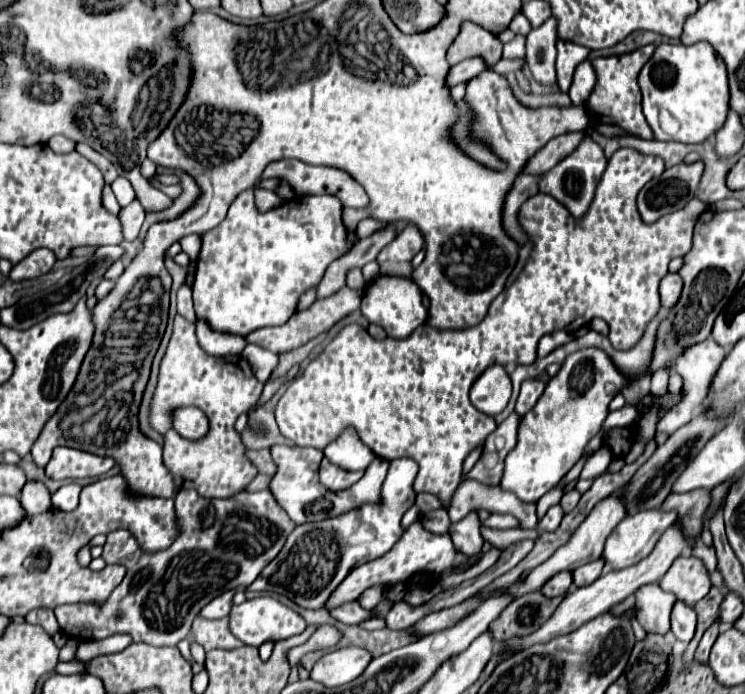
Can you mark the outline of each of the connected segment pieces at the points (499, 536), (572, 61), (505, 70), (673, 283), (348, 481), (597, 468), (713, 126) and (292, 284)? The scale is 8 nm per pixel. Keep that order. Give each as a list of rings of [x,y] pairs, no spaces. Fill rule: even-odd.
[[[481,528],[481,534],[487,542],[491,542],[495,548],[507,548],[511,544],[523,540],[523,538],[537,538],[537,530],[491,530],[491,528]]]
[[[559,40],[557,42],[557,88],[567,94],[569,86],[573,82],[575,68],[589,58],[589,48],[583,48],[581,44]]]
[[[501,58],[501,60],[493,66],[493,70],[495,70],[497,74],[503,74],[503,76],[505,76],[505,74],[509,74],[509,72],[511,72],[511,68],[523,68],[523,64],[525,64],[525,62],[523,62],[523,60],[519,60],[519,58],[517,58],[517,60]]]
[[[667,274],[661,280],[659,286],[659,294],[661,294],[661,306],[671,310],[677,306],[679,298],[681,298],[681,290],[683,290],[683,280],[679,274]]]
[[[323,460],[321,462],[319,474],[321,474],[319,476],[321,478],[321,484],[327,486],[329,490],[333,490],[333,492],[341,492],[341,490],[351,488],[363,476],[363,472],[345,472],[345,470],[329,464],[329,460]]]
[[[601,448],[597,454],[593,454],[589,458],[589,462],[585,464],[585,468],[583,468],[579,478],[581,480],[595,480],[597,476],[601,476],[609,468],[609,462],[611,462],[609,452],[605,452],[605,448]]]
[[[707,42],[693,46],[661,44],[639,74],[643,94],[643,114],[655,134],[655,140],[675,140],[701,144],[717,134],[729,112],[729,82],[725,62]],[[665,114],[675,122],[665,122]]]
[[[243,190],[231,202],[225,220],[201,236],[201,252],[193,282],[193,304],[197,318],[207,322],[215,332],[239,336],[247,336],[249,332],[265,326],[285,324],[297,312],[299,298],[321,282],[327,266],[351,250],[341,212],[341,200],[331,194],[297,196],[275,210],[259,212],[253,202],[253,192]]]

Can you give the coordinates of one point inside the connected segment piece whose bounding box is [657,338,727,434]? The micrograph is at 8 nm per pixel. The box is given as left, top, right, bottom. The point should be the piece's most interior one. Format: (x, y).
(697, 363)

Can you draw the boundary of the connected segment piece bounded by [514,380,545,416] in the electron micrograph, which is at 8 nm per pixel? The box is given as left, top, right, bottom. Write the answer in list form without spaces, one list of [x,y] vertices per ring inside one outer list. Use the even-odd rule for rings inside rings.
[[[525,380],[523,386],[521,386],[521,394],[517,398],[514,411],[517,414],[521,414],[521,416],[527,414],[533,408],[533,404],[541,398],[543,390],[545,390],[543,382],[539,382],[539,380]]]

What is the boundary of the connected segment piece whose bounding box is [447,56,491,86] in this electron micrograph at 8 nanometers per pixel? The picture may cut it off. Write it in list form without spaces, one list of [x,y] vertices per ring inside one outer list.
[[[481,56],[467,58],[467,60],[451,66],[447,84],[449,84],[449,86],[455,86],[455,84],[459,84],[459,82],[471,80],[473,76],[477,76],[477,74],[481,74],[481,72],[485,72],[485,70],[491,70],[491,66],[489,66]]]

